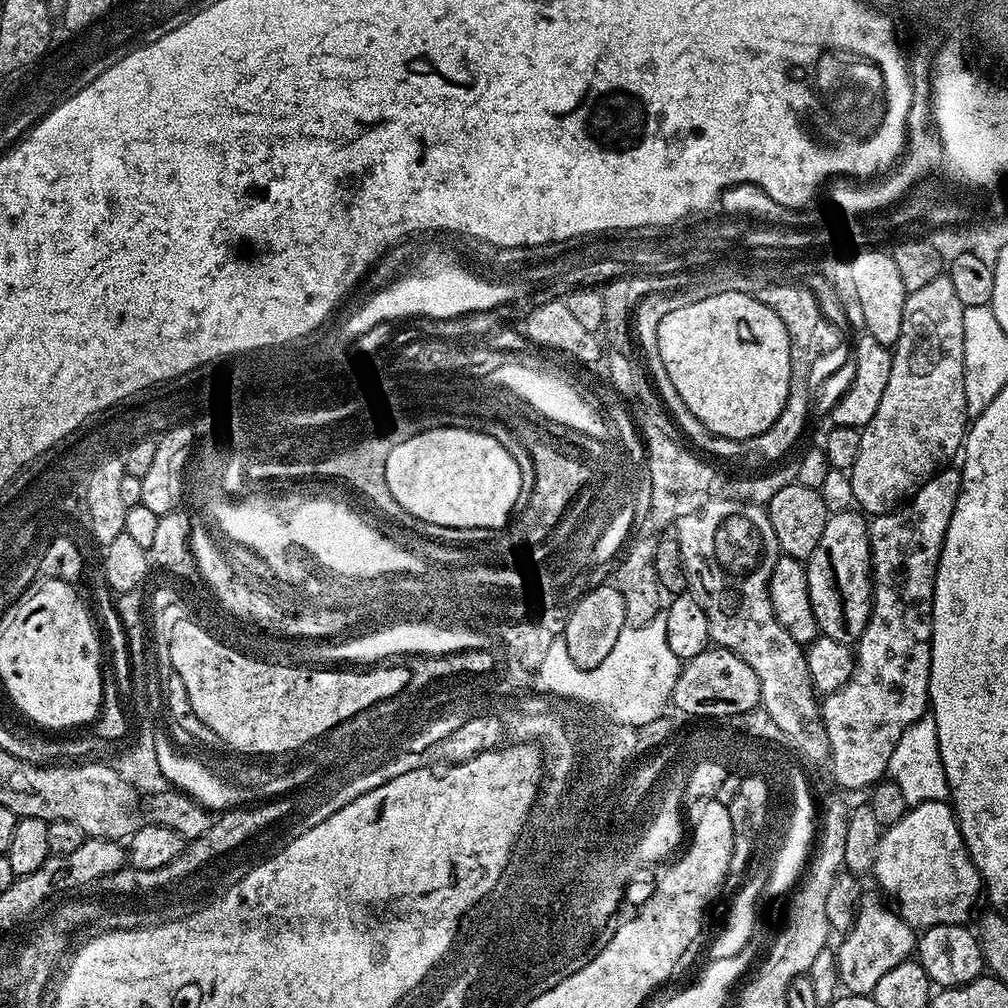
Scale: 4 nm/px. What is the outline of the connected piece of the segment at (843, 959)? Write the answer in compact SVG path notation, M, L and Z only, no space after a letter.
M865 895L861 899L850 927L843 933L844 941L836 948L836 976L844 987L841 989L853 996L875 993L882 974L894 970L894 966L909 959L916 950L917 933L876 896Z

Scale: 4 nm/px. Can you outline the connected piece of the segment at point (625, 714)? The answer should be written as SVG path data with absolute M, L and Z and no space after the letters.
M663 614L650 618L646 626L637 628L624 627L622 634L618 634L618 642L614 642L614 650L606 654L606 659L593 668L579 668L570 658L566 650L566 642L556 638L553 644L547 647L543 655L542 664L534 673L534 684L541 693L563 697L569 702L589 704L597 713L604 712L608 715L613 725L628 725L637 730L643 729L643 724L652 724L660 716L660 711L669 707L674 690L674 682L678 682L678 674L682 667L681 660L676 657L674 650L670 650L670 642L666 642L666 618Z

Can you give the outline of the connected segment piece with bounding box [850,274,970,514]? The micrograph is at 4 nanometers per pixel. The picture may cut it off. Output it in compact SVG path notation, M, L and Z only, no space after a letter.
M947 274L934 278L934 282L922 286L922 290L905 295L902 330L898 334L898 342L891 349L890 382L886 390L882 390L882 402L878 402L874 418L870 418L868 425L860 429L858 458L854 458L850 469L853 501L861 504L859 507L865 513L893 511L894 506L907 501L917 488L945 467L955 452L957 455L961 451L970 423L964 389L964 309L964 304L958 302L954 282L950 282Z

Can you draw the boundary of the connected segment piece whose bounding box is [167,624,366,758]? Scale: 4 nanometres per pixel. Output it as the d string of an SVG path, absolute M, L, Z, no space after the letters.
M180 624L180 628L176 628L176 636L172 636L172 656L167 663L186 686L190 706L193 707L194 714L201 720L203 727L208 732L212 731L222 743L229 744L236 751L233 753L243 754L248 758L280 758L280 748L293 748L295 744L300 744L300 740L308 740L308 736L316 736L316 732L324 732L328 724L336 724L336 720L344 720L344 716L356 712L356 708L360 708L360 700L366 698L366 672L362 676L328 676L310 674L308 670L266 668L265 664L252 664L252 660L243 660L241 656L236 656L236 652L228 652L228 648L220 648L220 644L208 640L208 636L204 636L200 628L192 628L192 624Z

